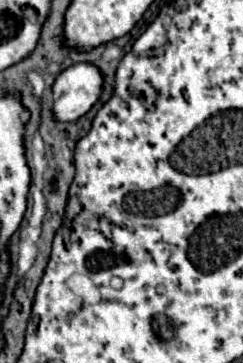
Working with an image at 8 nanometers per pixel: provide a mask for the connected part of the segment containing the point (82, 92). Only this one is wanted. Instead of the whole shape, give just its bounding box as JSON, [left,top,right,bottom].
[52,64,102,122]

